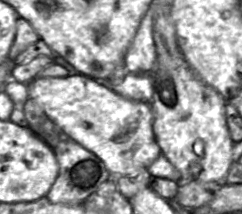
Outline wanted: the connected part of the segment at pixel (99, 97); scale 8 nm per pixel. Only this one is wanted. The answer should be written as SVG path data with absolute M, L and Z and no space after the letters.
M81 74L35 78L27 84L28 97L71 139L102 160L116 184L116 177L148 169L161 155L153 133L149 103L125 98Z

